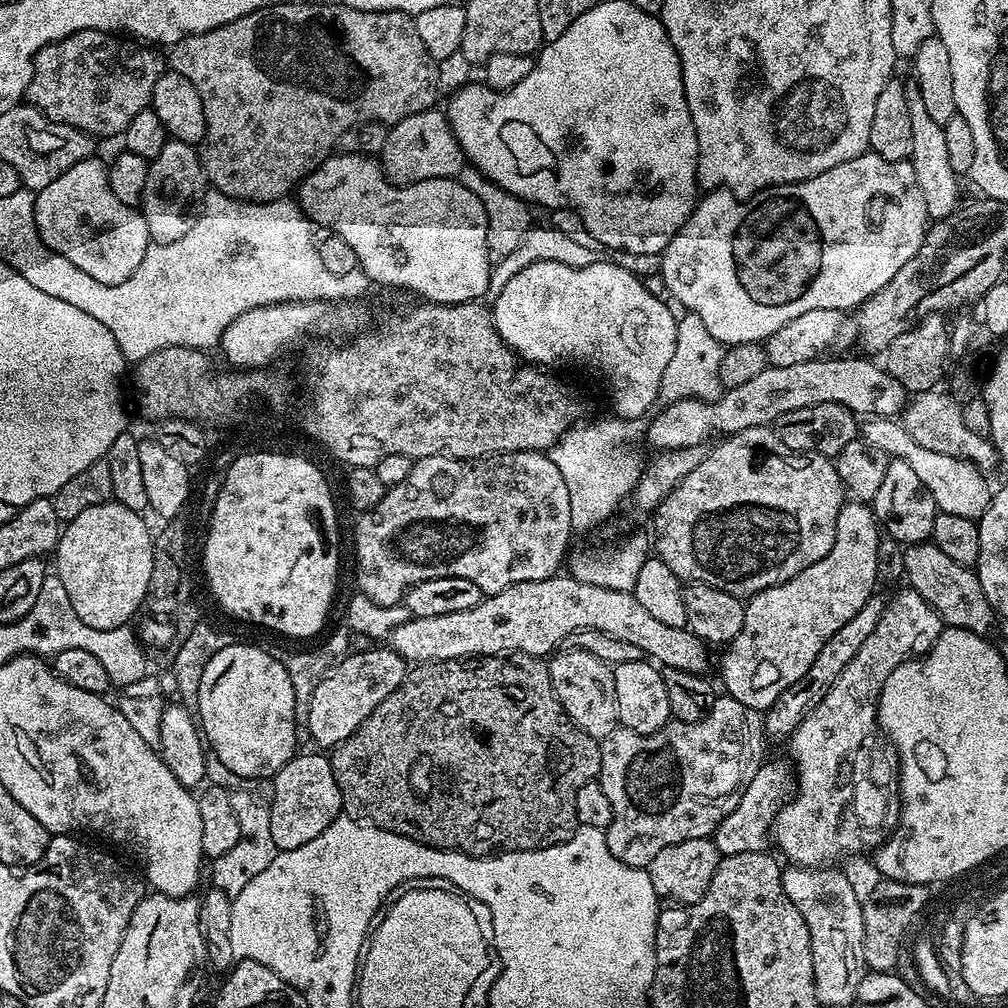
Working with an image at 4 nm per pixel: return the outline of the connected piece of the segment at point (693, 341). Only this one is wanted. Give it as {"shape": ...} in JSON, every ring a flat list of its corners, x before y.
{"shape":[[685,311,676,322,676,345,674,358,662,374,659,399,664,402,681,400,715,400,721,395,720,363,724,357,724,348,706,330,706,325,693,312]]}

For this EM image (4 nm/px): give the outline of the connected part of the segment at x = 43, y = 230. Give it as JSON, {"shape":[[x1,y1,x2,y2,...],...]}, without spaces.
{"shape":[[89,158,70,166,66,174,58,174,50,186,35,193,36,229,45,246,62,254,62,258,70,258,78,270,86,270,86,274,90,274,90,278,98,278,98,282,117,284,126,282,126,278,138,270,138,262,142,262,146,254,150,237,143,211,126,206,126,202,118,199,114,190,110,190,108,164,96,159]]}

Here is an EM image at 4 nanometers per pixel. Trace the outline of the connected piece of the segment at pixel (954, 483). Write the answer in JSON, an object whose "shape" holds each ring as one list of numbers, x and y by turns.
{"shape":[[887,416,865,419,862,424,862,438,870,446,882,450,891,459,908,463,914,474,918,474,918,479,925,484,926,490,930,490,940,512,958,514,962,518,976,520,988,509,994,492,991,487,988,489,989,477,985,473,968,460,959,460,950,454,938,454,934,450,926,450,926,446,918,446,918,442,910,438,903,423,897,419]]}

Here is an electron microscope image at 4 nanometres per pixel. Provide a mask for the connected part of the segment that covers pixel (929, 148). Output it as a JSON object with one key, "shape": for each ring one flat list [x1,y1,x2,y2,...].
{"shape":[[915,82,905,83,904,89,906,90,906,103,910,105,910,131,914,137,910,163,926,202,929,221,945,220,956,211,961,200,960,188,956,185,958,174,950,166,950,158,946,151,944,125,934,122,934,118,930,118,926,105,922,103,922,94]]}

